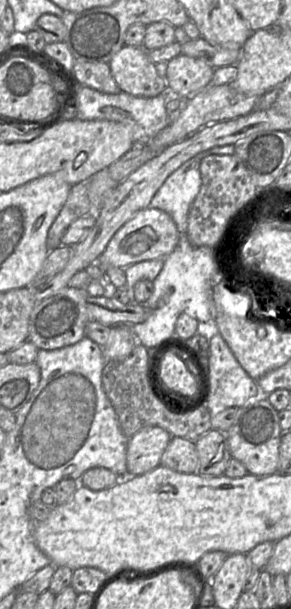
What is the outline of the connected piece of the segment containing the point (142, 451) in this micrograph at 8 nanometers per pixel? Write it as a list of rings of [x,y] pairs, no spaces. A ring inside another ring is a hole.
[[[146,426],[129,438],[127,443],[128,476],[145,474],[161,464],[161,458],[172,435],[158,426]]]

